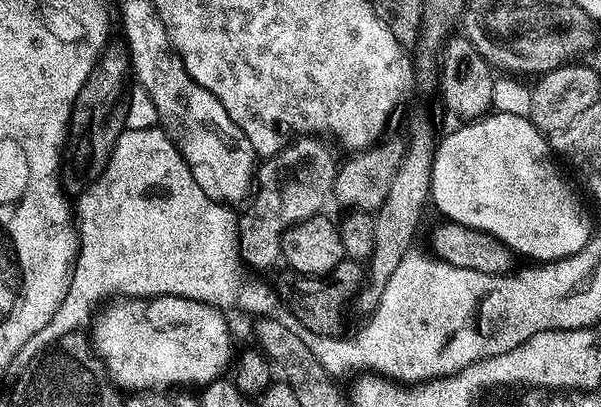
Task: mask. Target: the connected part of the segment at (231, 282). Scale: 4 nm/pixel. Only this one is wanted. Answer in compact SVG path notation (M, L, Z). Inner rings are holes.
M145 126L142 130L127 128L119 136L119 140L109 157L109 162L105 165L105 170L89 185L87 191L87 199L89 198L89 226L87 223L80 221L75 226L78 241L77 261L73 263L73 275L69 278L69 291L67 296L63 296L65 306L59 304L61 322L53 322L53 326L49 326L49 330L40 330L35 332L35 336L31 336L29 350L35 351L36 355L41 353L37 346L51 346L53 343L49 341L49 338L53 340L53 334L61 335L61 330L65 330L65 318L69 318L69 314L73 314L73 310L77 310L77 318L91 318L91 316L96 315L97 305L100 302L105 302L108 298L115 297L116 294L118 294L121 300L148 300L162 294L174 294L180 298L190 298L196 302L206 302L207 305L218 308L233 306L240 300L241 286L236 270L236 266L239 266L239 251L237 248L238 215L236 213L232 214L229 211L232 209L228 205L208 198L204 194L204 190L196 183L193 168L189 166L184 155L181 154L178 143L174 140L173 142L163 131L156 130L153 126Z

